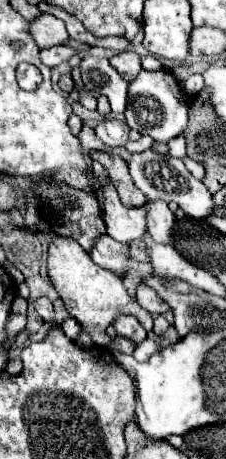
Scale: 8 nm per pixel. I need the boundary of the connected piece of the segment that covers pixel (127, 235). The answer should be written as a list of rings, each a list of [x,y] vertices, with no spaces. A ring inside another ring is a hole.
[[[93,162],[93,174],[101,178],[103,184],[103,222],[107,234],[119,242],[131,242],[145,234],[145,210],[143,208],[127,208],[121,204],[115,186],[109,182],[105,168],[99,162]]]

